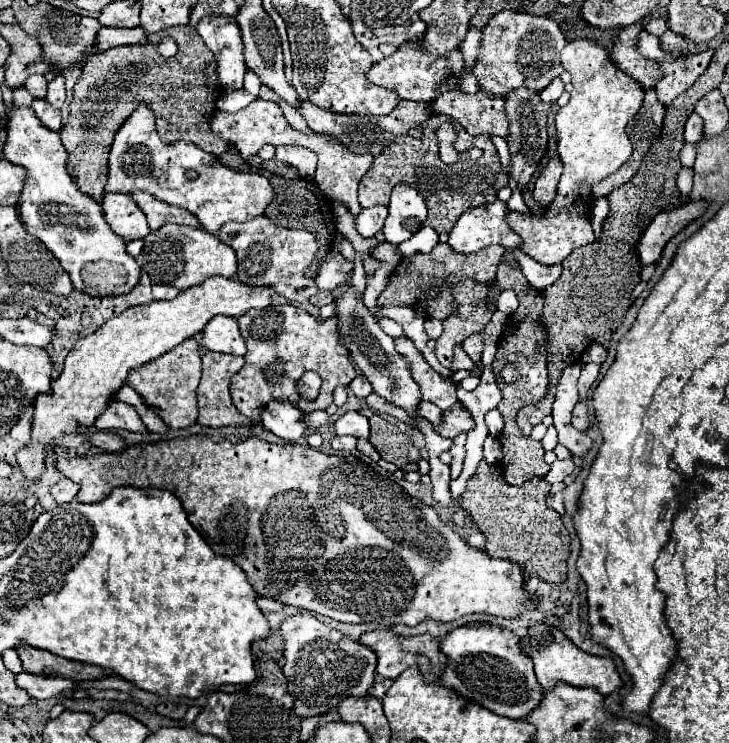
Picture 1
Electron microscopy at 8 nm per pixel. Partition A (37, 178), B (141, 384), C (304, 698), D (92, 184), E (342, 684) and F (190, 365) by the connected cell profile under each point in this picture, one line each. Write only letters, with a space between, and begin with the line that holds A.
A
B F
C E
D

